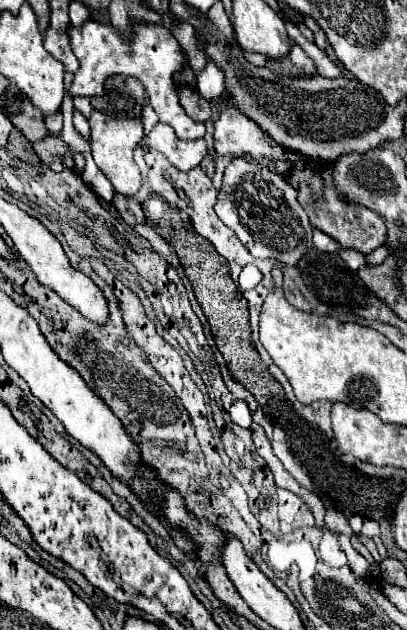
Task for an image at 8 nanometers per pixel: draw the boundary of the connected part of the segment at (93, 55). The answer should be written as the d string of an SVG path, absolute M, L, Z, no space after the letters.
M86 22L82 28L70 28L70 40L72 40L72 50L76 58L80 60L80 70L74 74L74 82L70 88L72 96L94 96L102 94L104 80L112 74L130 74L142 80L150 106L158 114L160 122L168 124L174 128L174 132L182 140L196 140L204 138L204 124L194 122L184 114L184 110L178 104L178 94L172 82L172 74L184 66L184 50L180 48L178 40L164 28L164 26L152 26L152 24L138 24L134 26L134 36L132 42L124 42L116 30L110 24L102 22Z

